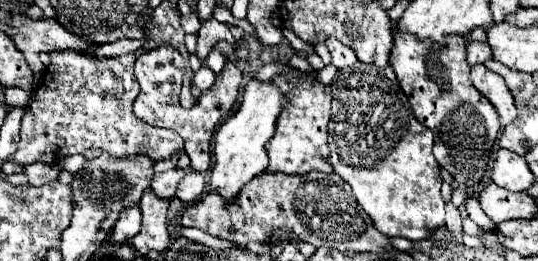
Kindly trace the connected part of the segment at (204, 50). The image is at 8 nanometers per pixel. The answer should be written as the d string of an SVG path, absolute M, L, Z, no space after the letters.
M213 17L201 21L201 29L197 33L197 57L205 59L217 41L229 41L229 43L235 41L229 27L225 23L219 23Z

